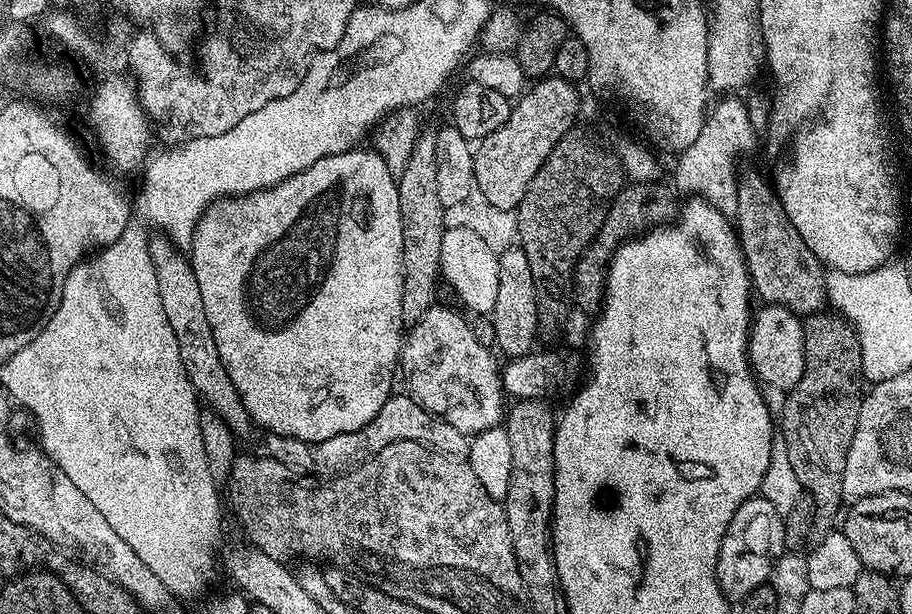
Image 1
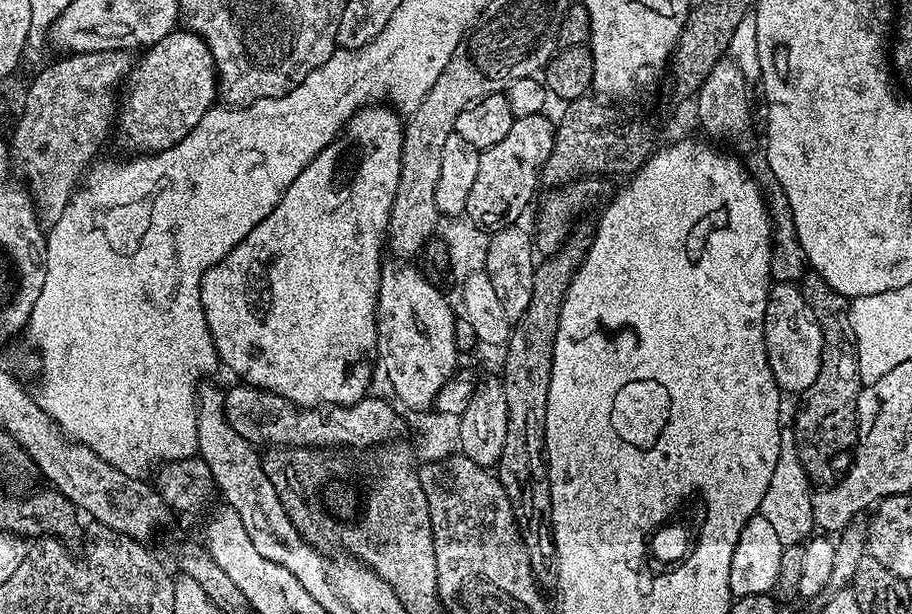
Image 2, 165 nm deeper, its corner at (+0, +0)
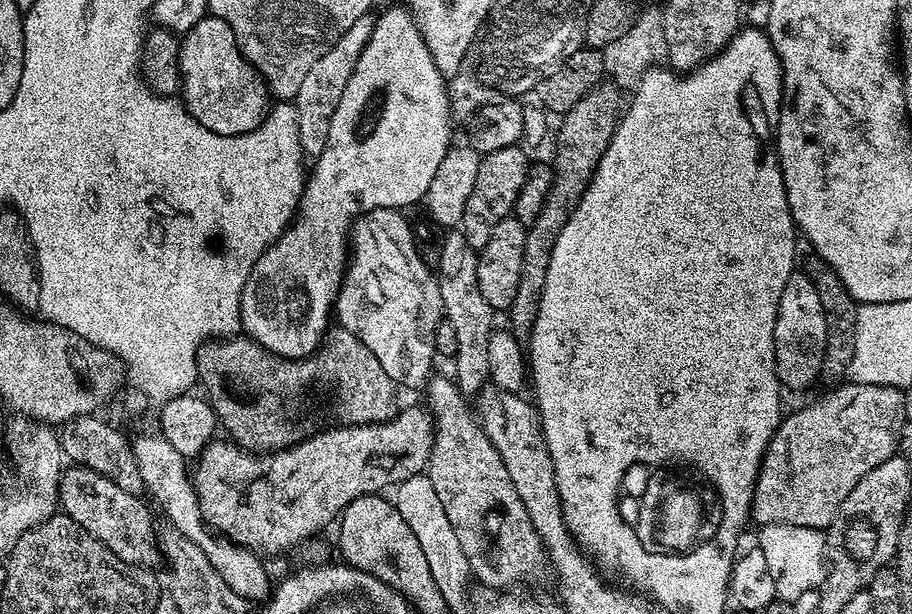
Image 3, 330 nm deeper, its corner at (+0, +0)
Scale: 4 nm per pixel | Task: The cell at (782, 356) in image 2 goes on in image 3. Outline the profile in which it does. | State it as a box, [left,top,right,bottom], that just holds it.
[774,271,826,389]

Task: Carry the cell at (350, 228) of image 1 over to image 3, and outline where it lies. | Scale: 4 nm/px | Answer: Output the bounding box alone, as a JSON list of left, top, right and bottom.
[240,6,454,360]

